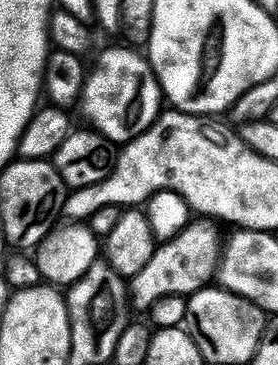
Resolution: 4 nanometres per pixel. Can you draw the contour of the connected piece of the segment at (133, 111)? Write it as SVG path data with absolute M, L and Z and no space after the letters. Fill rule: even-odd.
M122 47L100 54L95 68L93 64L90 69L81 101L81 109L91 119L90 127L116 146L129 144L148 132L165 104L163 89L151 69L150 59L134 47Z

